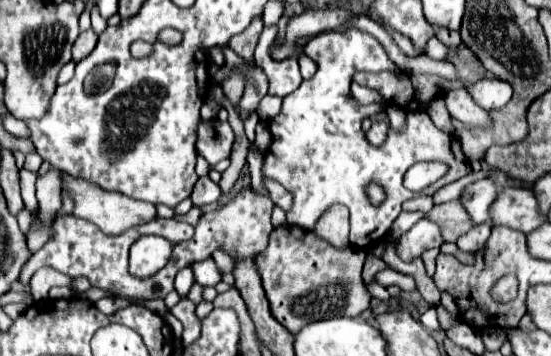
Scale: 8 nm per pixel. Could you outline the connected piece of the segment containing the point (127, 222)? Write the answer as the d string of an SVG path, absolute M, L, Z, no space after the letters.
M63 174L63 180L67 182L67 188L69 188L69 192L71 192L73 200L75 200L75 210L73 210L73 214L79 216L79 218L83 218L83 220L89 220L89 222L95 224L103 234L117 236L117 234L123 234L123 232L129 230L129 228L147 224L147 222L151 222L151 220L157 218L157 210L155 210L155 206L149 204L149 202L139 202L139 200L127 198L127 196L123 196L123 194L99 190L97 186L91 186L91 182L71 178L69 174Z

